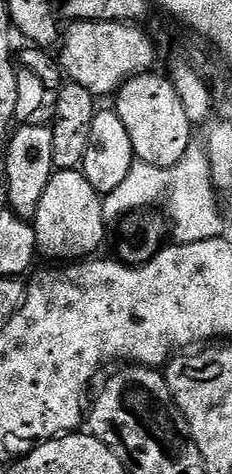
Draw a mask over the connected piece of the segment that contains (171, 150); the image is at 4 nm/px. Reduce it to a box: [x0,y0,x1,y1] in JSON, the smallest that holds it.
[115,71,195,168]

